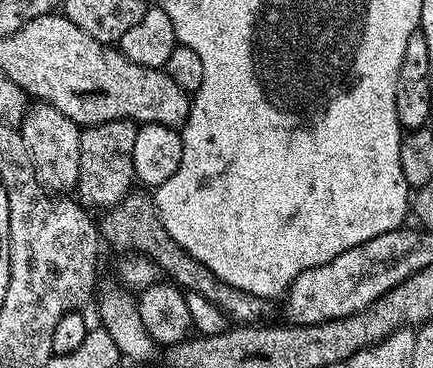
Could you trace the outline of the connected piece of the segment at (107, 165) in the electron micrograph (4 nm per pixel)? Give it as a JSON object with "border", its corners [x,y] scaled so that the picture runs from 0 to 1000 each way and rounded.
{"border":[[[266,323],[192,348],[185,359],[187,416],[182,418],[185,489],[180,541],[196,565],[247,568],[273,557],[307,516],[309,383],[316,337],[300,323]]]}

